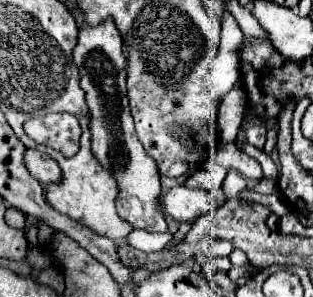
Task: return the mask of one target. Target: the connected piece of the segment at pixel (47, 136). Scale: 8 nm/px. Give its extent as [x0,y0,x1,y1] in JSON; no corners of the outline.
[23,113,81,155]

